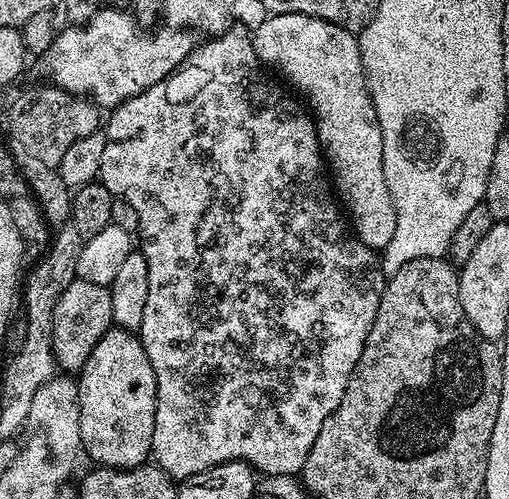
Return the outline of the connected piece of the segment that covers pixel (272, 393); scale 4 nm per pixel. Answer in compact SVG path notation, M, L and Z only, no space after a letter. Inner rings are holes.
M237 25L231 27L229 31L225 31L223 35L217 35L204 42L208 43L202 44L201 47L200 44L193 46L192 53L187 60L181 63L172 74L167 75L162 81L158 81L158 85L150 85L150 89L146 89L142 93L130 97L126 102L120 103L117 107L111 108L109 115L112 116L109 119L107 116L106 126L103 128L106 137L106 150L102 152L102 169L100 170L99 182L104 183L106 189L110 189L112 196L122 197L126 201L130 201L130 205L134 205L134 209L138 212L140 218L138 249L146 257L146 269L150 269L150 294L146 296L146 309L142 316L142 325L138 334L140 343L146 349L146 357L150 357L150 365L154 369L154 377L156 378L156 408L154 409L154 437L152 438L151 458L154 460L155 466L161 467L170 478L177 481L189 479L194 473L202 473L214 465L222 465L230 461L249 463L253 471L264 477L276 474L299 476L306 465L306 457L310 457L310 448L318 437L318 429L322 429L326 417L330 417L330 413L334 413L334 409L338 409L338 405L346 393L346 385L352 374L356 372L356 366L360 364L362 349L366 345L366 337L370 333L370 329L374 325L374 317L378 313L378 305L384 292L386 276L382 270L382 263L377 252L367 247L357 237L350 226L349 220L346 218L345 212L342 210L341 204L338 202L337 196L334 194L333 184L326 174L326 160L320 150L320 139L316 136L316 125L313 116L303 106L300 108L279 87L281 84L266 70L265 64L261 63L256 55L249 28Z

